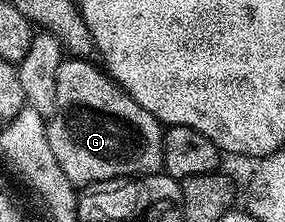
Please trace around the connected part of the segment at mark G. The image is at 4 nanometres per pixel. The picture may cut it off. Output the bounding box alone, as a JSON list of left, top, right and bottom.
[46,58,164,186]

